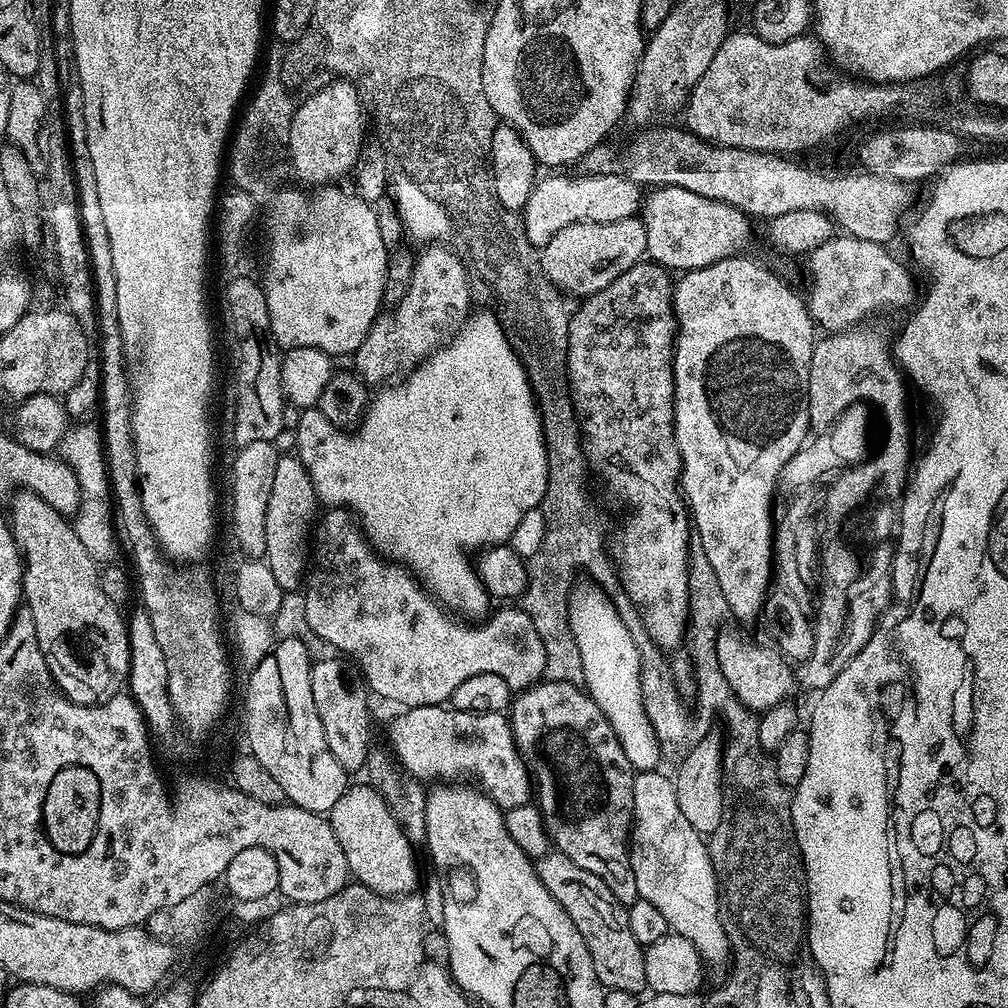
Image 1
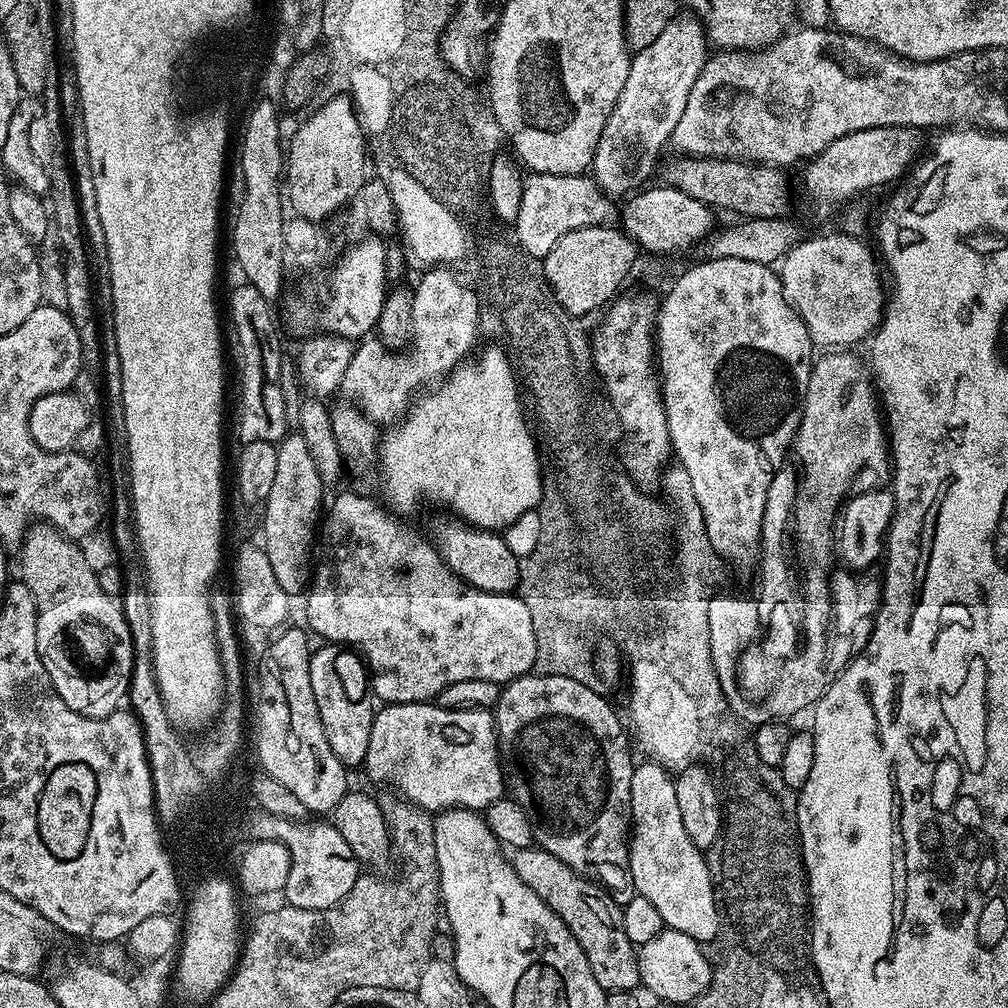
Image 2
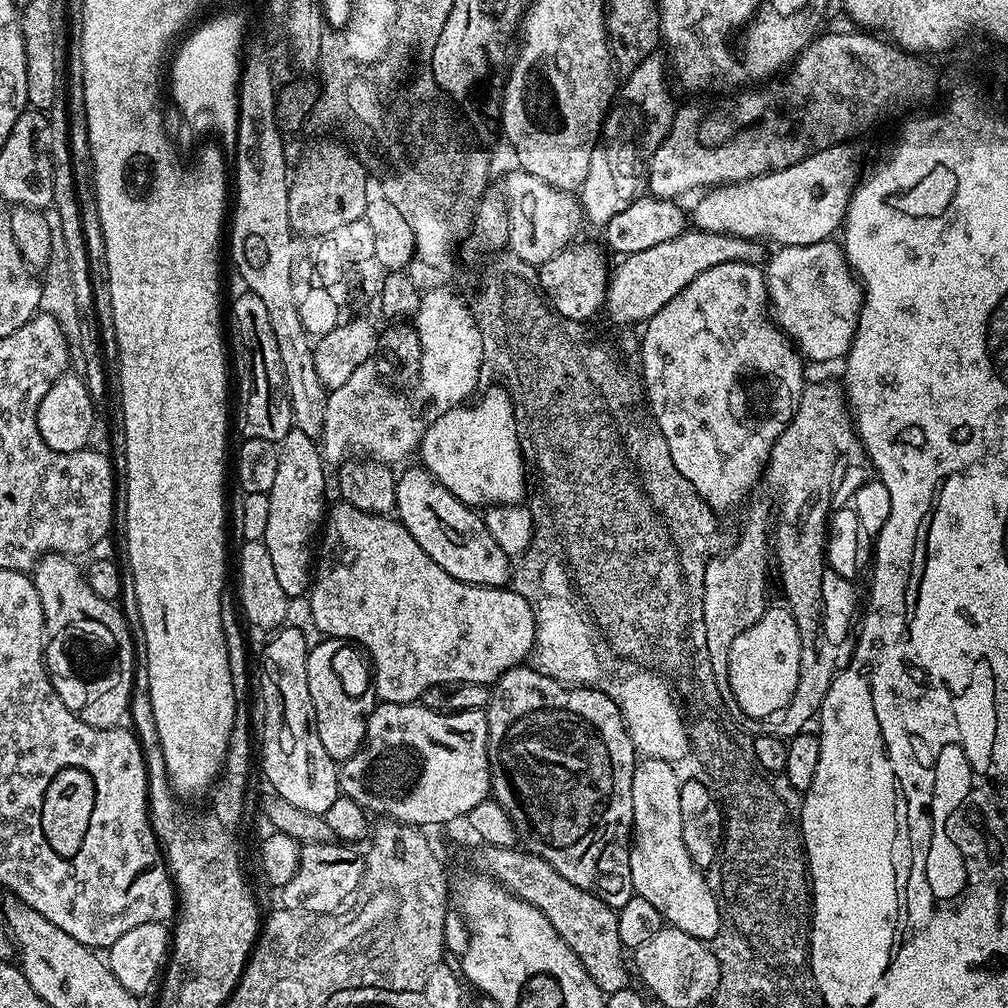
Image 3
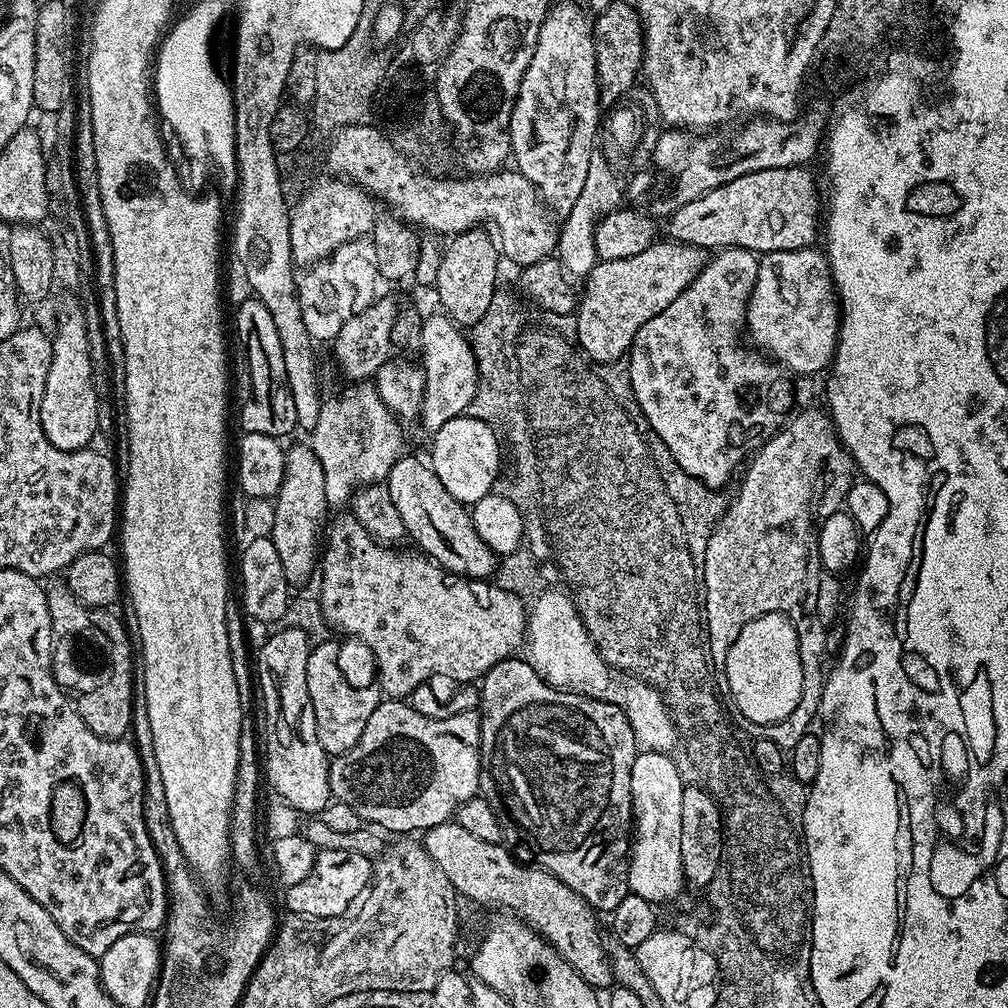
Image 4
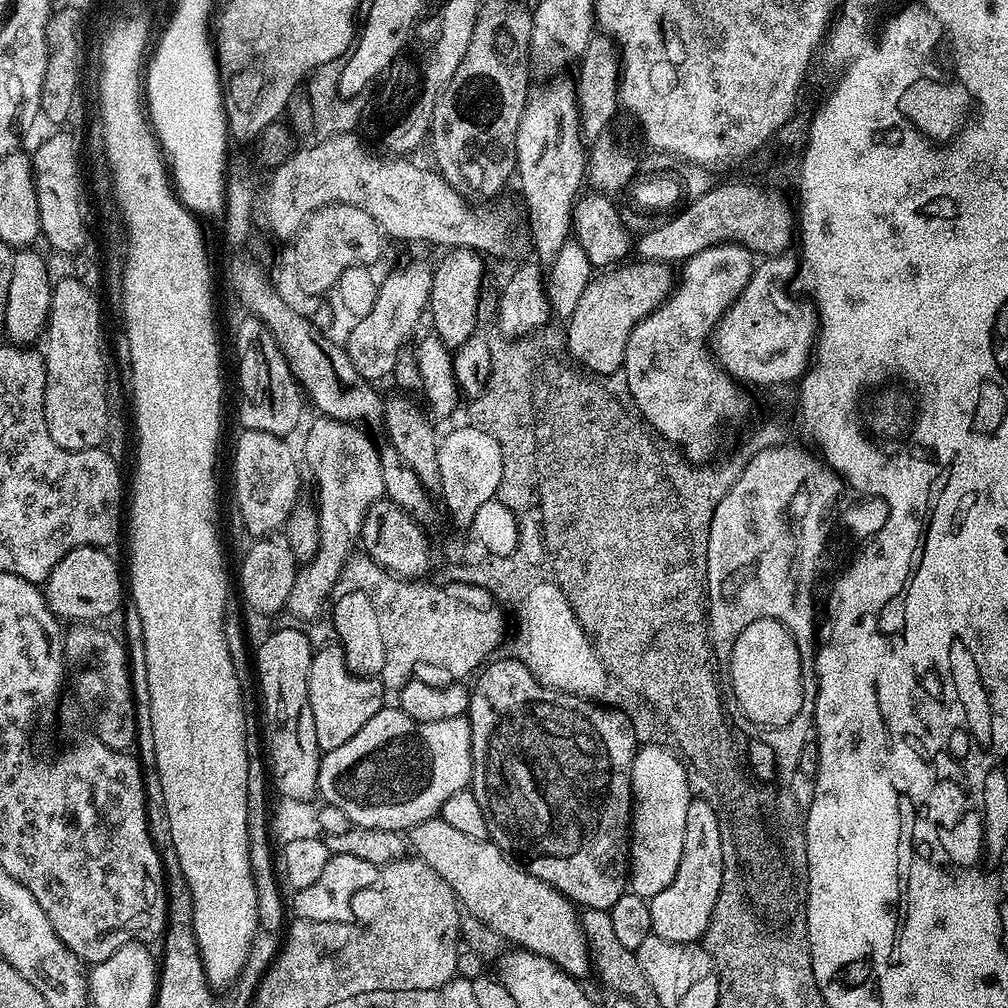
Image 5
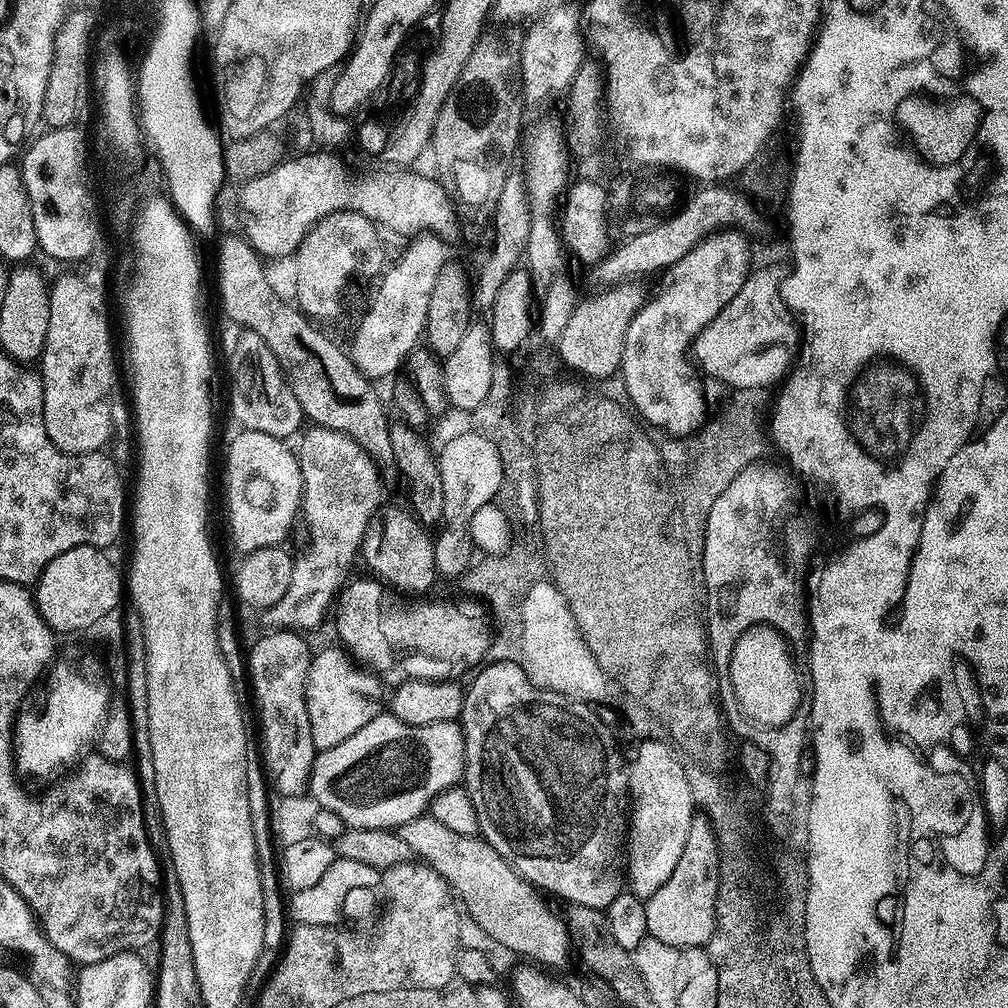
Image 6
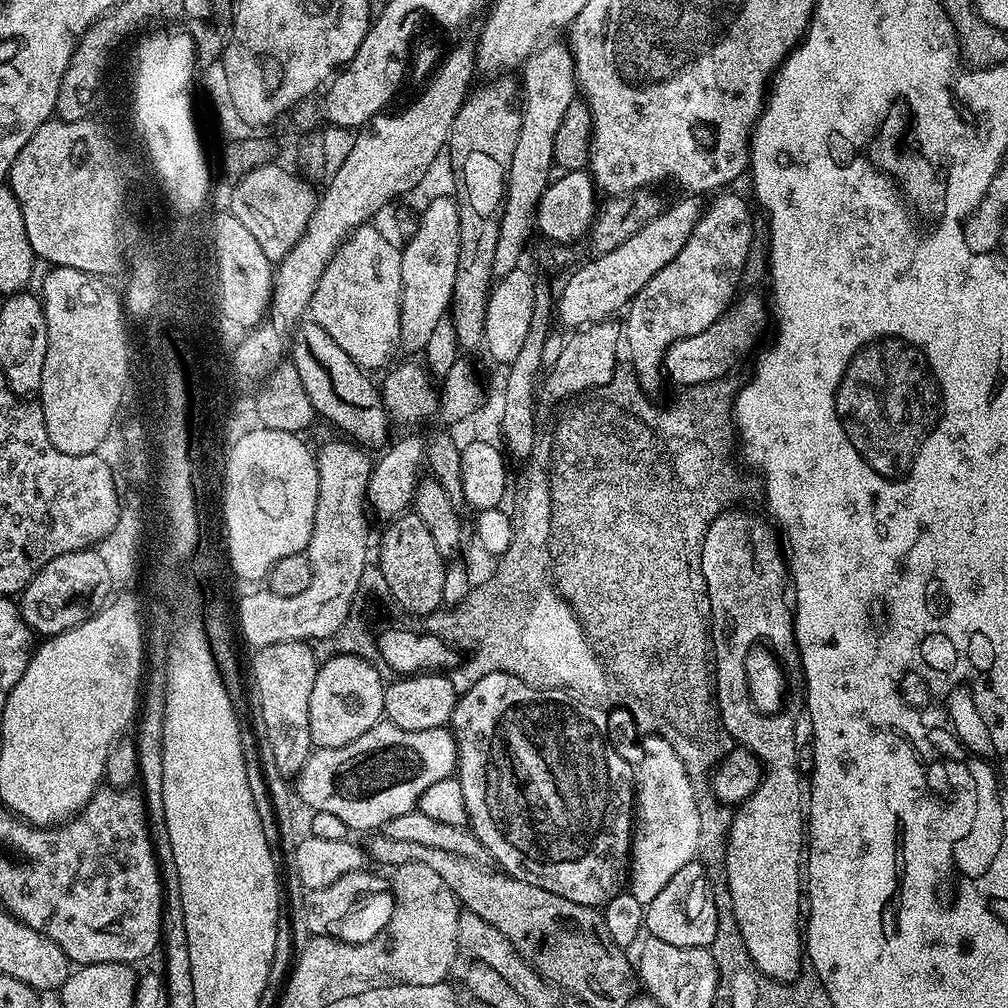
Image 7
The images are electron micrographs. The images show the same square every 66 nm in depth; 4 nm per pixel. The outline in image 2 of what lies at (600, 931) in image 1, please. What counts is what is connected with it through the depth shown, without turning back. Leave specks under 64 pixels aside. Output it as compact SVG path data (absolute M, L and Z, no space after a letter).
M542 847L521 848L511 857L512 868L539 896L547 902L550 910L554 910L566 922L570 934L578 938L578 946L582 946L582 954L586 954L586 962L590 962L590 970L594 978L598 978L598 986L602 986L605 992L630 992L641 987L638 974L638 958L636 957L637 945L626 938L626 926L622 926L623 907L617 904L600 885L593 880L587 880L585 876L579 876L566 862L554 858Z

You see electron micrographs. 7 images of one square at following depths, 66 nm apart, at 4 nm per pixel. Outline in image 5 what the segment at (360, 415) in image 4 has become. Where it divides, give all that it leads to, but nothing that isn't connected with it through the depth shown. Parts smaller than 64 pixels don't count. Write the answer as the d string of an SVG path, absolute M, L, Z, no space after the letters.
M320 416L304 436L302 460L306 468L308 463L312 480L316 483L314 507L320 527L320 545L316 556L297 571L296 581L290 590L286 608L296 616L316 618L321 615L319 612L324 599L331 594L332 587L340 584L344 563L353 555L355 548L352 547L357 547L366 510L371 506L368 502L368 444L373 437L363 430L356 422Z

